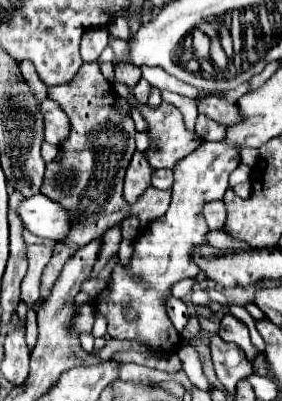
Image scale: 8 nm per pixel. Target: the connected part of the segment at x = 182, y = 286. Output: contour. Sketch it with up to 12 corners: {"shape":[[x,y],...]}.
{"shape":[[192,278],[179,281],[172,287],[172,295],[182,299],[192,291]]}

